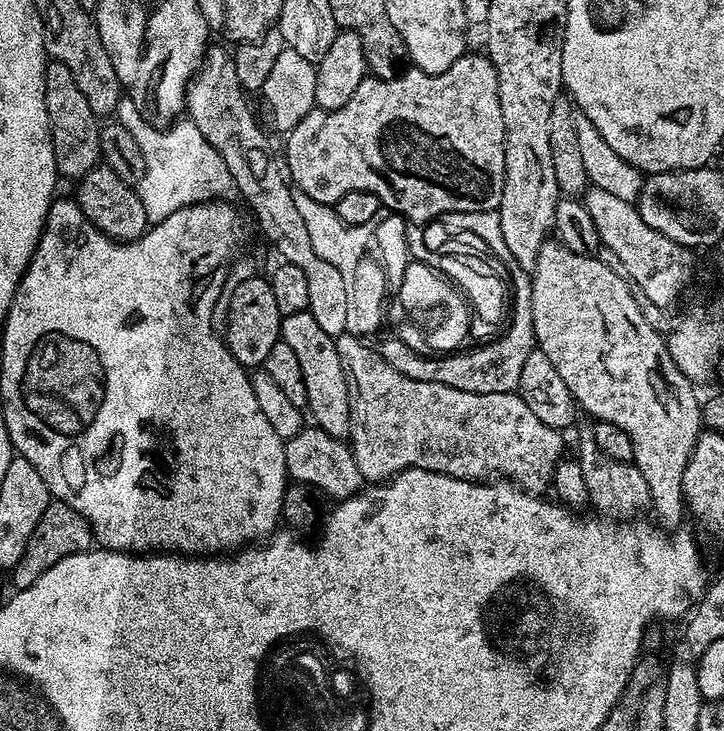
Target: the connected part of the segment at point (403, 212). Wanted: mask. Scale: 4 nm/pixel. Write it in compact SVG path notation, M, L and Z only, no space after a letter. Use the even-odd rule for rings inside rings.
M466 54L450 66L450 70L442 70L442 74L430 74L421 72L419 68L412 66L401 71L390 80L378 80L365 78L362 86L354 90L354 98L342 106L342 110L322 110L313 108L298 126L294 126L291 132L287 133L288 145L284 148L283 159L286 161L286 172L291 183L299 191L305 192L314 202L336 205L342 194L350 194L350 190L366 190L379 198L381 205L389 213L404 217L405 221L411 222L416 216L424 216L429 222L443 218L448 212L495 212L502 202L502 186L504 185L504 171L506 170L506 134L502 122L502 102L498 102L498 74L494 66L488 61L487 55L472 56Z

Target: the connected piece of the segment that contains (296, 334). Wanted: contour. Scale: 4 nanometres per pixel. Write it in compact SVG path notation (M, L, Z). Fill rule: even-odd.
M299 312L283 317L280 322L280 339L294 350L298 362L302 362L302 382L306 382L307 411L312 412L315 427L326 430L334 438L344 440L351 437L352 419L350 418L350 394L348 379L344 373L342 362L338 358L338 350L334 337L326 334L314 314Z

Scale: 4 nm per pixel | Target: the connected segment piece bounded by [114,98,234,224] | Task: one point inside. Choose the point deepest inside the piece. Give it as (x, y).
(182, 168)

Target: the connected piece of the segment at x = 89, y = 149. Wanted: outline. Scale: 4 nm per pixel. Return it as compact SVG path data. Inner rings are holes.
M49 59L45 63L44 101L50 122L57 173L64 178L85 176L89 170L101 163L101 121L94 114L94 110L90 110L90 102L86 102L82 90L78 90L78 82L74 82L74 74L70 74L70 66L53 59Z

